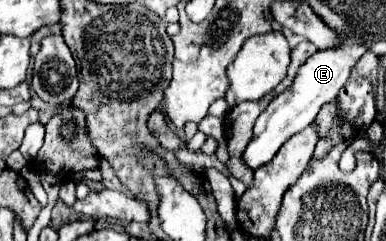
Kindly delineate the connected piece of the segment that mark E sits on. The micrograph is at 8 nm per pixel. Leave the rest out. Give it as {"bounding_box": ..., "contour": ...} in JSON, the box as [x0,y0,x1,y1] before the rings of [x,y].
{"bounding_box":[244,34,366,170],"contour":[[[338,34],[338,40],[340,40],[340,46],[312,54],[300,66],[300,70],[294,78],[294,84],[290,88],[286,88],[282,94],[278,94],[268,104],[268,108],[260,114],[260,118],[256,120],[256,126],[254,126],[254,136],[252,136],[252,140],[250,140],[250,144],[246,146],[246,152],[244,152],[244,160],[250,168],[256,170],[258,166],[272,160],[272,156],[276,156],[276,150],[288,138],[292,138],[294,134],[298,134],[300,130],[310,126],[314,122],[318,110],[326,102],[332,102],[338,96],[340,88],[348,82],[352,68],[362,58],[366,48],[356,44],[354,40],[348,40],[348,36],[344,36],[344,34]]]}

